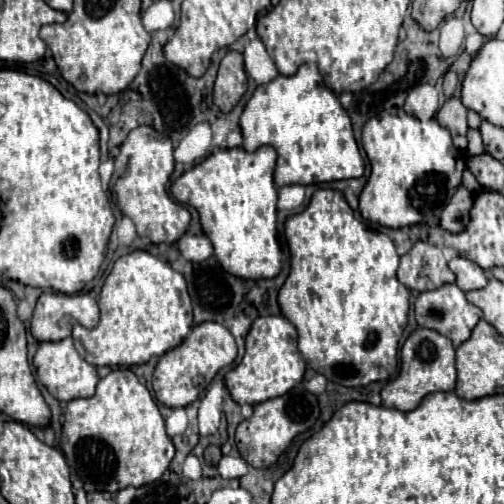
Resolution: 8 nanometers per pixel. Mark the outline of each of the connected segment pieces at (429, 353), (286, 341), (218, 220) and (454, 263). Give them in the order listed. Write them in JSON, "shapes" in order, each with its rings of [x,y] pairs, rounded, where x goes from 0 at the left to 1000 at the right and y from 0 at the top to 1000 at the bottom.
{"shapes":[[[[829,651],[821,655],[810,675],[802,679],[794,694],[794,742],[774,754],[754,786],[758,786],[758,806],[766,810],[786,810],[786,813],[821,813],[837,790],[853,778],[893,778],[905,766],[905,698],[897,687],[897,675],[885,667],[849,655],[849,651]]],[[[524,627],[504,635],[488,667],[488,702],[480,718],[448,742],[448,770],[472,802],[516,802],[524,794],[563,786],[603,750],[607,718],[591,698],[591,663],[567,627]]],[[[484,294],[433,298],[369,337],[337,369],[353,401],[393,417],[401,456],[425,484],[429,516],[452,544],[472,552],[544,552],[560,528],[560,500],[548,476],[552,377],[540,353],[544,325],[544,294],[512,294],[508,302],[488,302]]],[[[897,512],[889,520],[893,536],[905,544],[905,567],[917,571],[921,579],[933,579],[933,575],[948,575],[948,571],[960,571],[964,560],[968,560],[968,544],[940,520],[925,516],[925,512]]]]}

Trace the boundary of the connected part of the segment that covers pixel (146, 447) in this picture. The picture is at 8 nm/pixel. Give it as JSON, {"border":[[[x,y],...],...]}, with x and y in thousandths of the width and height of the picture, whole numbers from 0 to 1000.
{"border":[[[254,730],[222,734],[194,758],[183,790],[143,794],[127,817],[119,869],[131,917],[194,976],[230,980],[250,964],[286,964],[313,952],[345,909],[345,881],[325,849],[325,829],[294,770]]]}

